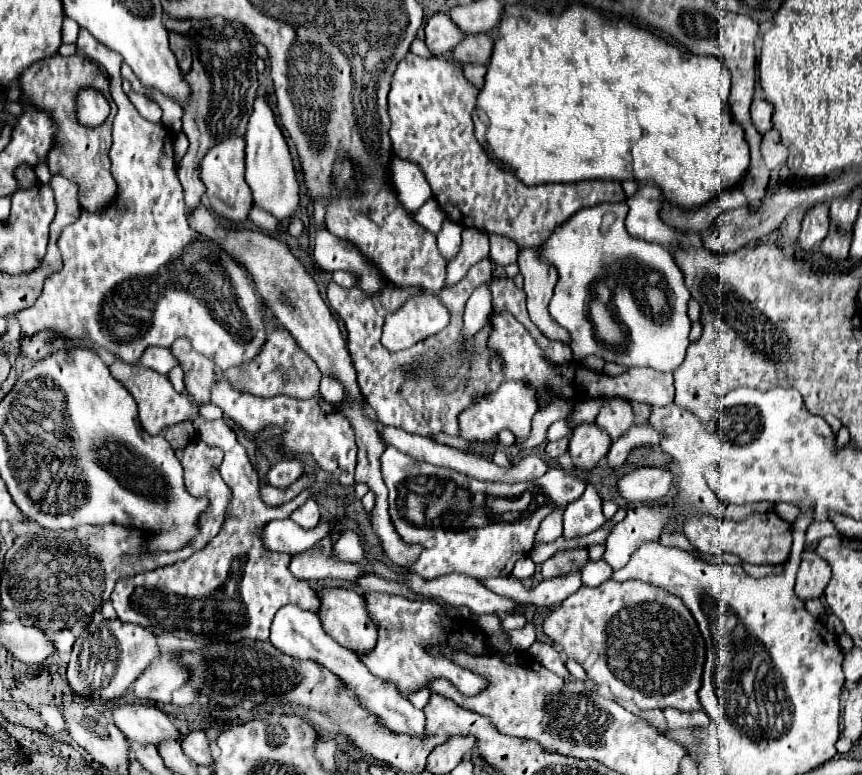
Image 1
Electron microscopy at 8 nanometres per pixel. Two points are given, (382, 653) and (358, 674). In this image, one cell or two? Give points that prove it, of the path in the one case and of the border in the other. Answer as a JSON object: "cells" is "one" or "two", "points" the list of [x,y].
{"cells":"two","points":[[357,652],[358,659],[369,669],[369,672],[374,677],[387,681],[387,684],[394,685],[398,690],[399,696],[409,699]]}

